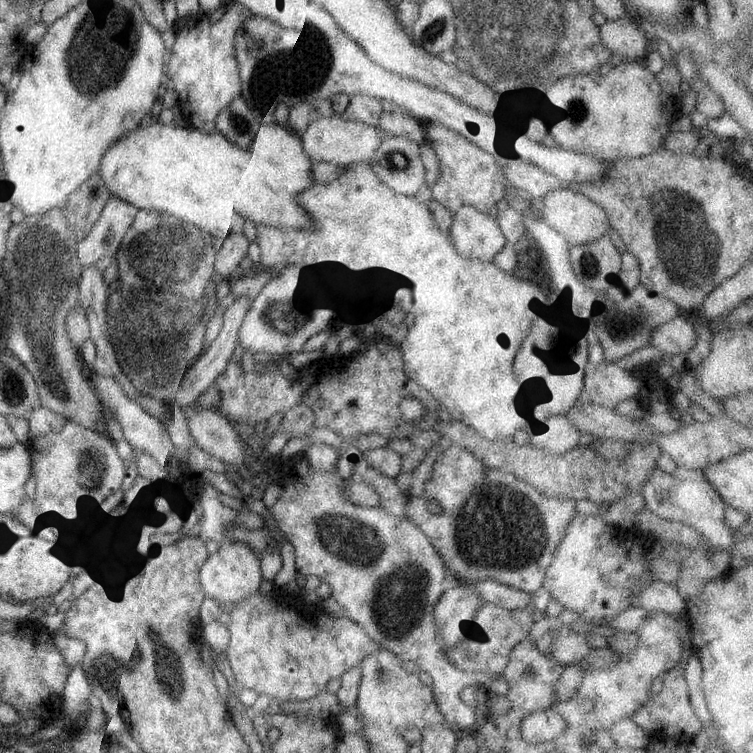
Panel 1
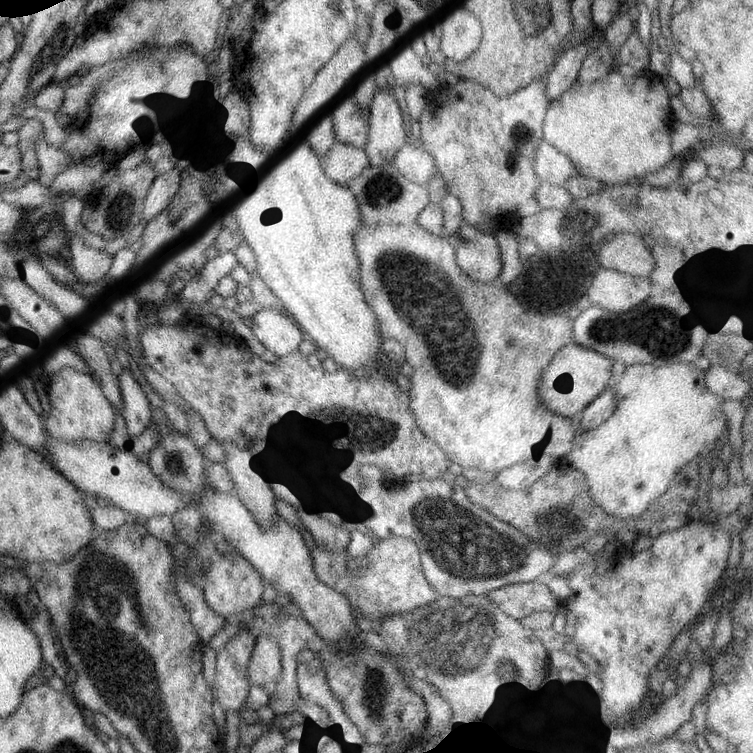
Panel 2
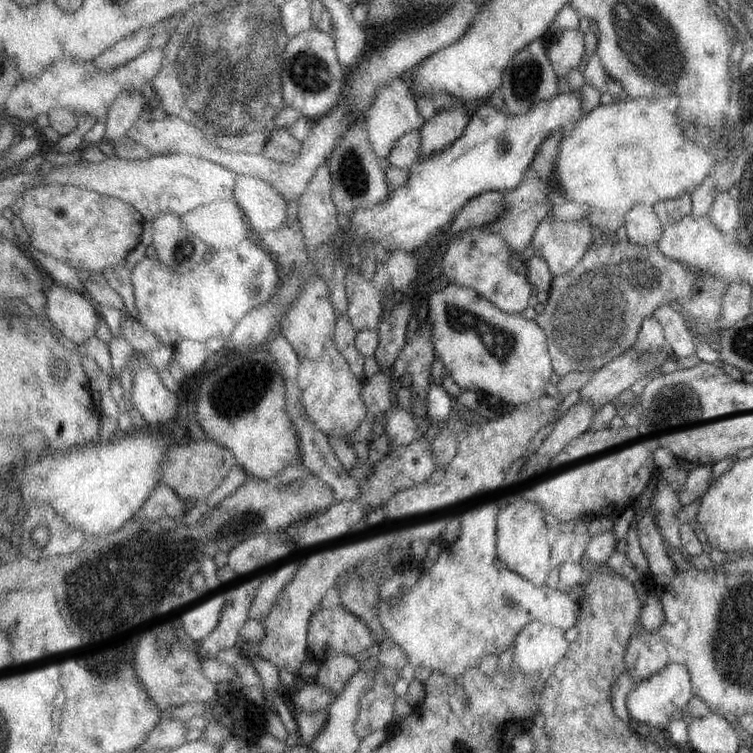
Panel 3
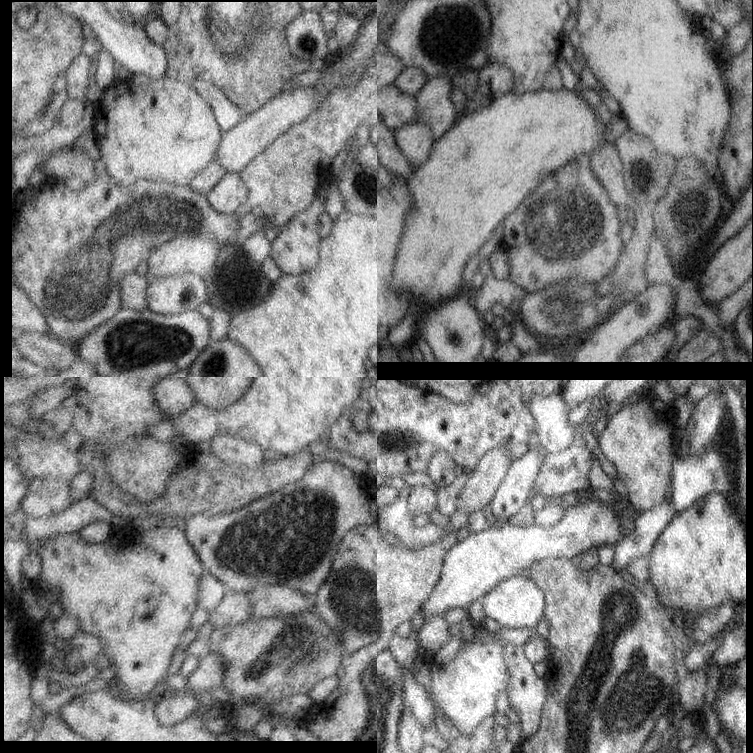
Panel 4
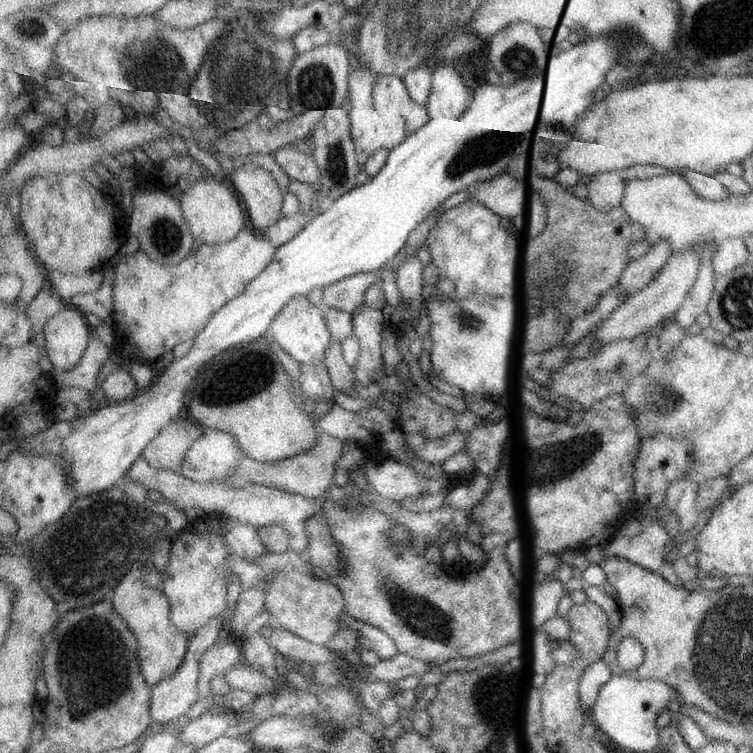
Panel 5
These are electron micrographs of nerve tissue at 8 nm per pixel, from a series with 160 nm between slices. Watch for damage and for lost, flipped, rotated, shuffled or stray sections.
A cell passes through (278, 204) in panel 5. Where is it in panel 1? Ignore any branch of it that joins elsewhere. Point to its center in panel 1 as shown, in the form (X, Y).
(535, 182)

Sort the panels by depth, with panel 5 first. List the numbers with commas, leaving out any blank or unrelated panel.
5, 3, 1, 4, 2

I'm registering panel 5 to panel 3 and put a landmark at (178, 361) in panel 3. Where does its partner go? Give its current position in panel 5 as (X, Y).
(157, 359)

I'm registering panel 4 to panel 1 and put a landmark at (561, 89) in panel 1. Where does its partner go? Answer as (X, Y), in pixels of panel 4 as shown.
(205, 109)

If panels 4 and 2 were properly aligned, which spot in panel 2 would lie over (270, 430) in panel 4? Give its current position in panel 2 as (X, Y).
(498, 453)

